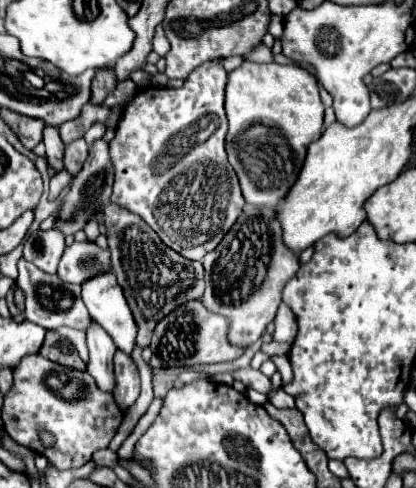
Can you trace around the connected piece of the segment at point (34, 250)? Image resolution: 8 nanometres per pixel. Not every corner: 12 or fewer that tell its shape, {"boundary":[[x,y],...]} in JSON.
{"boundary":[[38,230],[24,240],[24,258],[56,274],[64,234]]}

